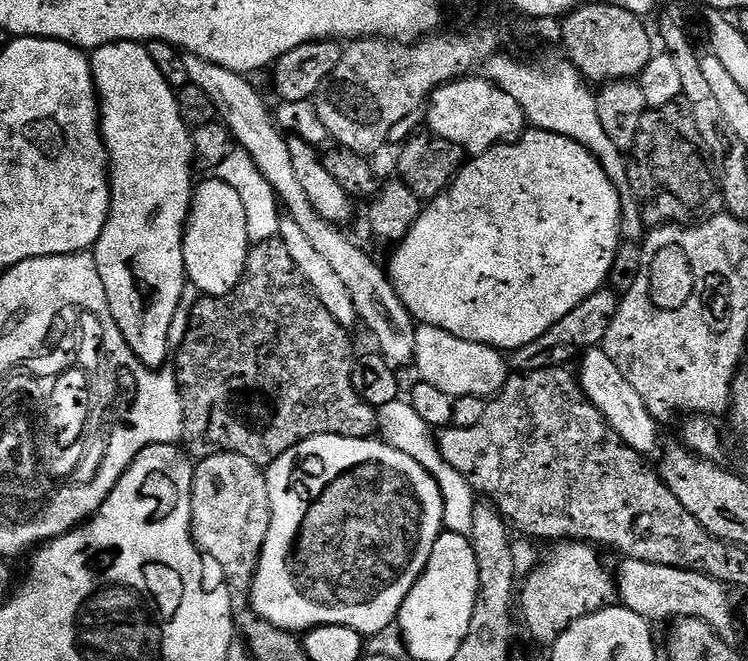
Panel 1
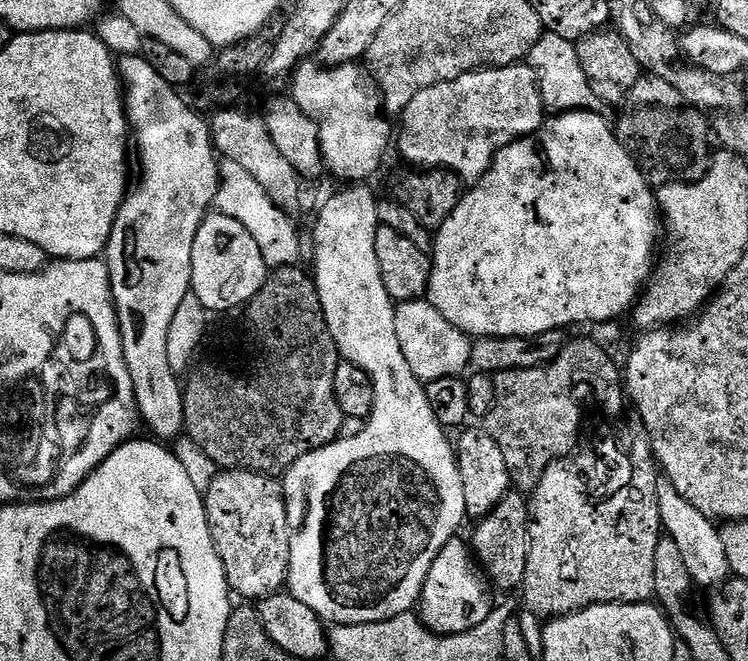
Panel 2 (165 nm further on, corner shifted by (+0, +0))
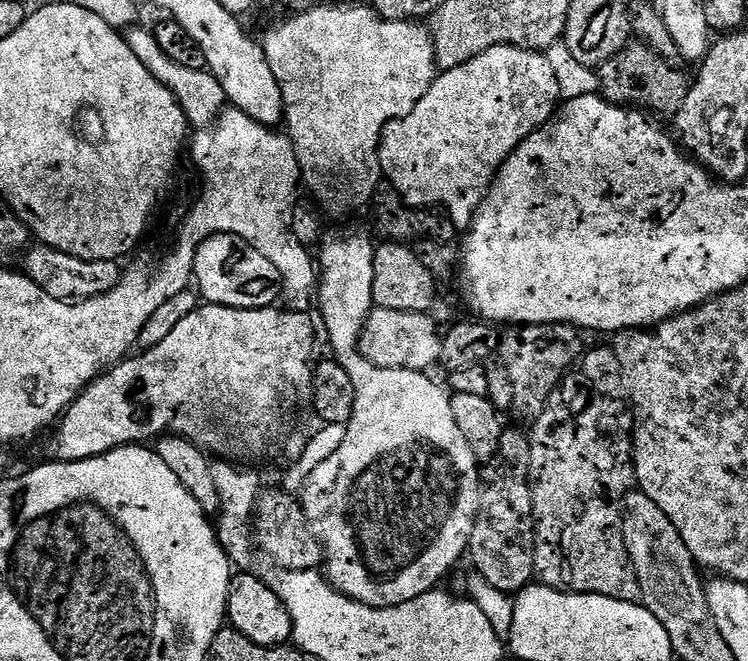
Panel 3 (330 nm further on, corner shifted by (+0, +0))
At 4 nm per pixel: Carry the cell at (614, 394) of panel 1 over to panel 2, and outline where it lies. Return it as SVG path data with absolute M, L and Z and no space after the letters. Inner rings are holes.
M666 478L660 480L658 486L658 510L660 523L667 539L673 540L682 550L682 562L686 562L686 570L690 570L690 578L697 589L712 588L716 590L729 579L730 569L726 558L726 546L722 546L720 528L709 516L703 516Z

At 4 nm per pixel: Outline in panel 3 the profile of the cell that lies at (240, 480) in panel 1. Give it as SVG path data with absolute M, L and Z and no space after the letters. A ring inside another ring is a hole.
M276 486L269 490L261 491L260 499L256 501L256 515L254 517L254 540L259 551L275 567L286 570L319 569L324 562L324 550L320 547L320 539L314 534L312 523L306 518L303 503L293 493L285 492L283 487Z

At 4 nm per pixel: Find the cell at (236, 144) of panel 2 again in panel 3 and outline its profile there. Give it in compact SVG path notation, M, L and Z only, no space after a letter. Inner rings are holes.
M133 26L125 33L124 37L130 50L137 55L142 66L146 67L146 70L153 74L158 82L162 82L167 89L170 89L174 98L178 98L188 123L193 129L199 130L211 126L226 107L224 91L218 78L214 78L214 74L208 71L207 67L202 70L190 70L188 66L181 66L173 59L167 58L162 48L158 46L155 33L151 29L146 30L140 27Z

